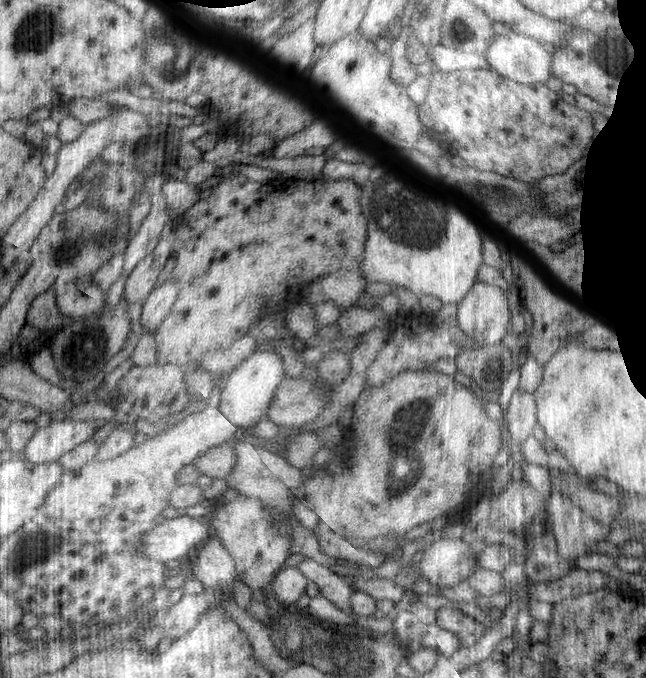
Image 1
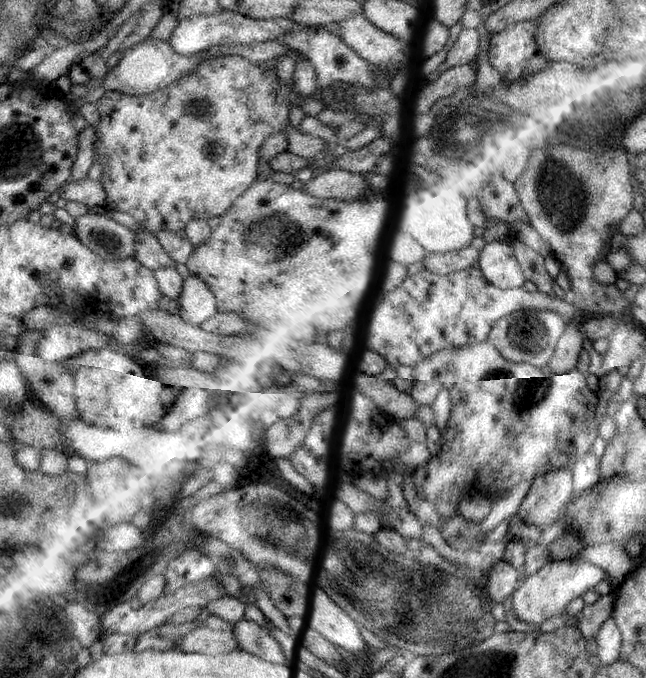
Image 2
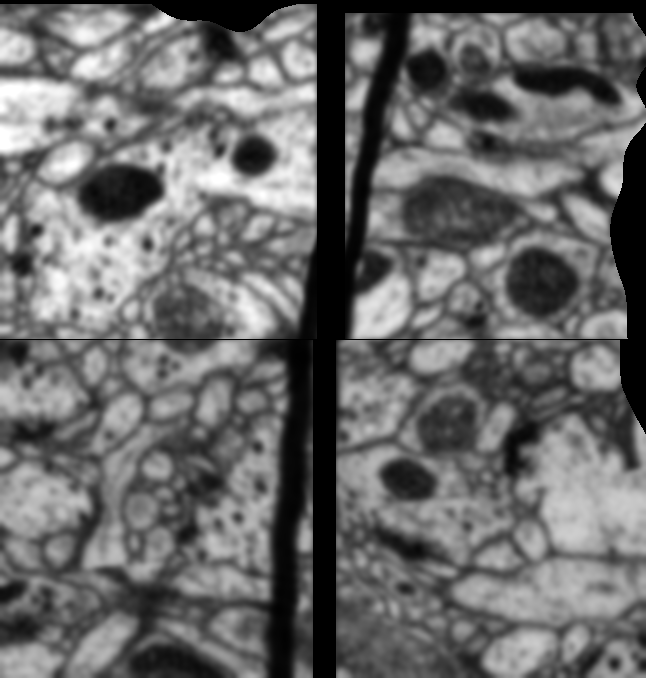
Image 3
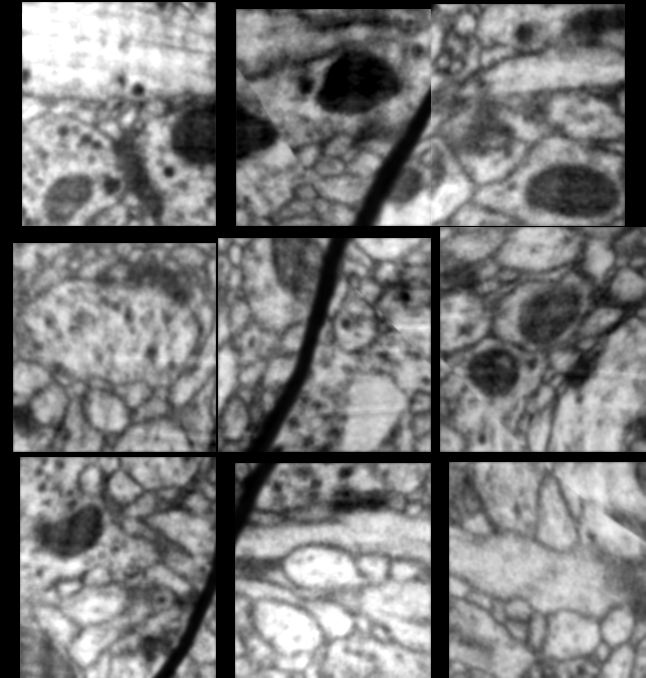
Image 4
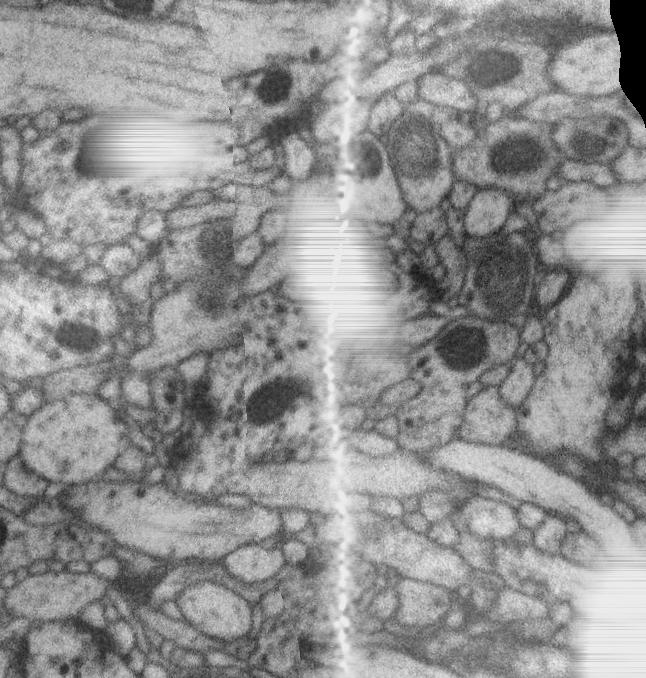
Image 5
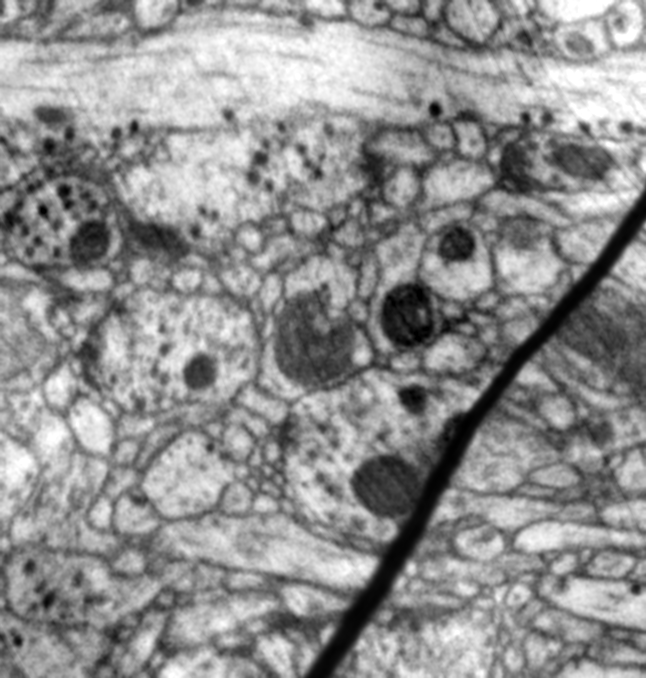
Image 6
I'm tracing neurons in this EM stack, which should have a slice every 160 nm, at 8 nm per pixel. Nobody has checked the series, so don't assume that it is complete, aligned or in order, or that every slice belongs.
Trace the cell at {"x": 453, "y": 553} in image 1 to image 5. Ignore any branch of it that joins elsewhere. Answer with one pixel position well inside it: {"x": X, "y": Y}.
{"x": 487, "y": 420}

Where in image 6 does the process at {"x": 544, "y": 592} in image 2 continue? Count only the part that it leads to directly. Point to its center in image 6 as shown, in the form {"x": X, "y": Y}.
{"x": 610, "y": 564}

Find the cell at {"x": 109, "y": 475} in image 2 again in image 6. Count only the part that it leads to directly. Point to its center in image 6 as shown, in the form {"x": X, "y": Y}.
{"x": 134, "y": 515}

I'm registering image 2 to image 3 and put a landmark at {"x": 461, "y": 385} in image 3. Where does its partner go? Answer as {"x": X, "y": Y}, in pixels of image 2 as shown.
{"x": 535, "y": 298}

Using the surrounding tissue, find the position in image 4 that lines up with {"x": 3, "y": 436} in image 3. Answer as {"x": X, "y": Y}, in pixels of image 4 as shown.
{"x": 136, "y": 379}

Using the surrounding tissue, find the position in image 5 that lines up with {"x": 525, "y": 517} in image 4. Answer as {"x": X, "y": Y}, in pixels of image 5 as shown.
{"x": 447, "y": 430}

